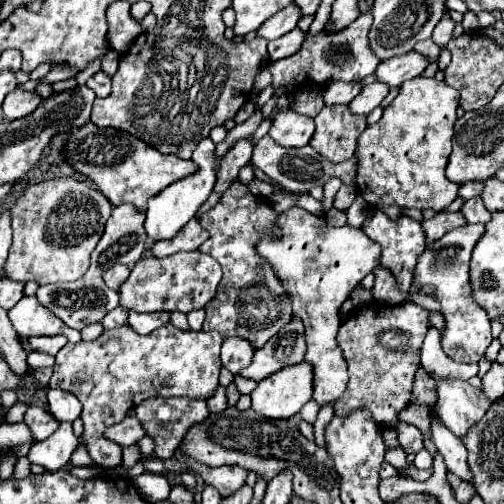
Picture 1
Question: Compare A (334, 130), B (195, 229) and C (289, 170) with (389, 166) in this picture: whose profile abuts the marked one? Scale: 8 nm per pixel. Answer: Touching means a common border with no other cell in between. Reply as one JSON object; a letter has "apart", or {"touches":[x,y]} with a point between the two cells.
{"A":{"touches":[358,139]},"B":"apart","C":{"touches":[356,169]}}

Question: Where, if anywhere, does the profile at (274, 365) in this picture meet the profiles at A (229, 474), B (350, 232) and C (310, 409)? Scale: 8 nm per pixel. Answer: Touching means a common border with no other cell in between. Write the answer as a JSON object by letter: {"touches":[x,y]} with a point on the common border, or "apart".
{"A":"apart","B":{"touches":[303,335]},"C":"apart"}

